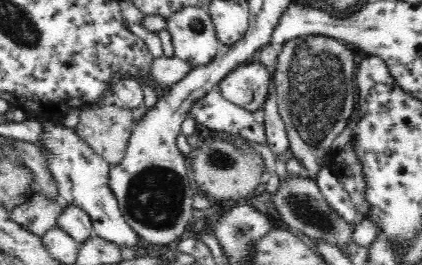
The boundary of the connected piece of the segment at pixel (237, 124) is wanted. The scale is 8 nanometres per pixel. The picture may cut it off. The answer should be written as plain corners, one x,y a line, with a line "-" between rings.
219,90
206,92
189,109
188,116
213,131
237,135
267,145
266,127
254,113
225,100

